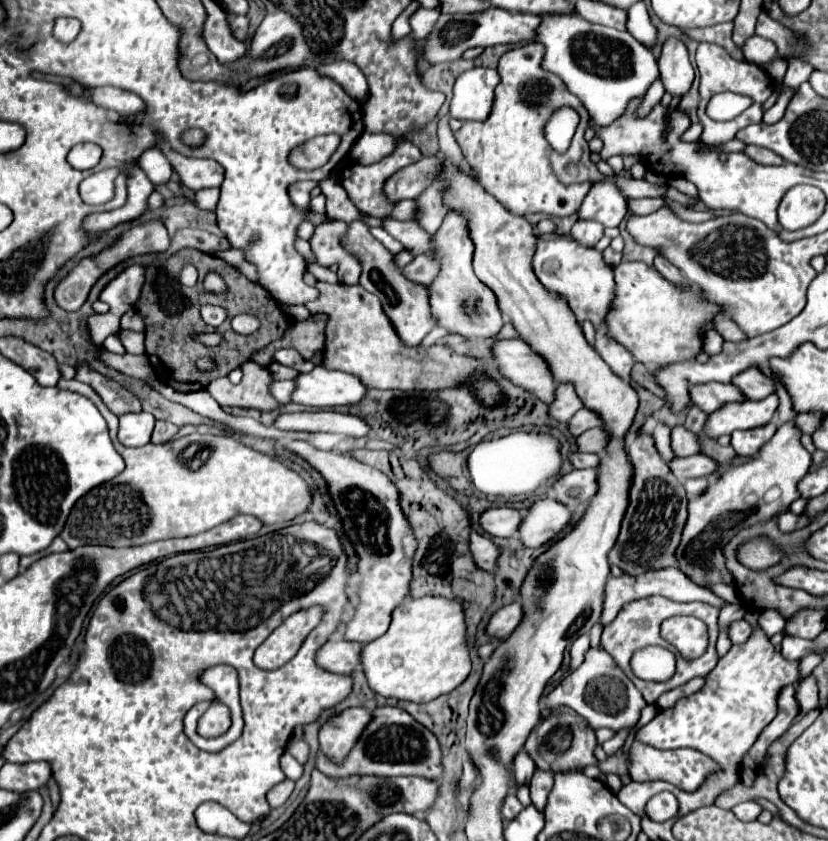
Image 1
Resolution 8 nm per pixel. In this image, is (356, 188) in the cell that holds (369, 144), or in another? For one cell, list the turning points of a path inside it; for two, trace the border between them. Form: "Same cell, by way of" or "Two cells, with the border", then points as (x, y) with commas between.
Two cells, with the border (349, 161), (362, 163), (363, 165), (370, 165), (382, 161), (386, 156), (392, 155), (395, 152), (395, 148), (398, 145), (397, 139)

